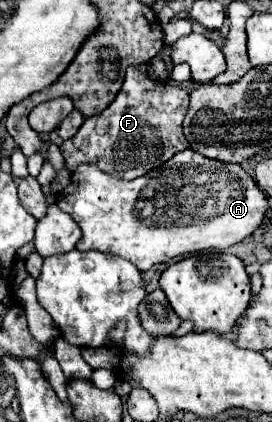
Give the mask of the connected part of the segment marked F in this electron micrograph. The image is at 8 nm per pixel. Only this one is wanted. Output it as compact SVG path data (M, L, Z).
M148 65L130 67L122 87L124 89L100 115L88 117L78 133L60 147L68 171L76 171L82 163L94 163L104 173L122 179L136 179L188 147L182 133L182 121L190 101L186 89L168 81L152 81L148 77Z

